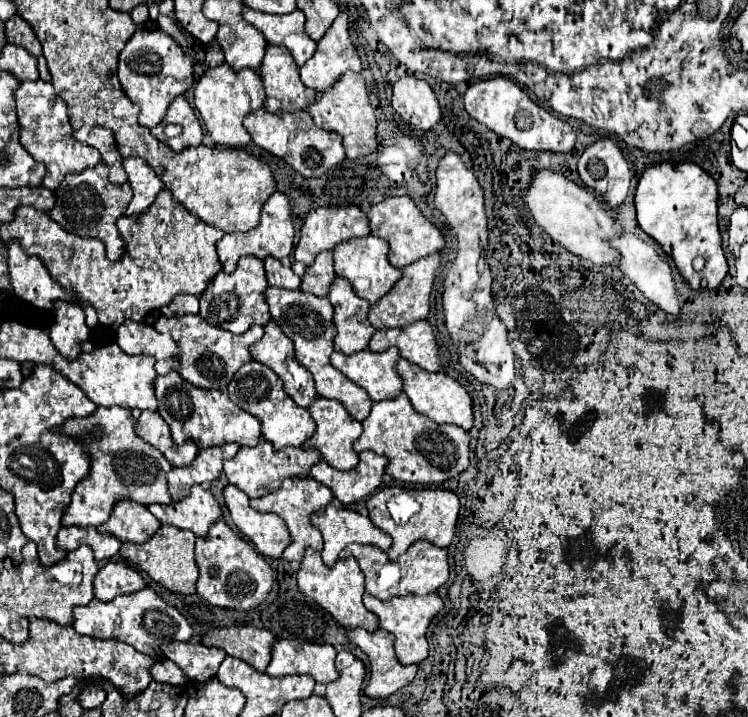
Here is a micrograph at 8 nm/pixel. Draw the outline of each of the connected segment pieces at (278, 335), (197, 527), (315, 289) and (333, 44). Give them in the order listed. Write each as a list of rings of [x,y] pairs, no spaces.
[[[274,321],[264,325],[264,337],[250,347],[250,353],[256,361],[276,371],[276,375],[284,381],[284,391],[294,403],[298,403],[298,407],[308,407],[316,399],[312,375],[296,363],[294,343]]]
[[[192,487],[190,495],[182,501],[172,501],[170,505],[148,505],[148,511],[156,515],[160,523],[188,529],[198,537],[206,537],[208,527],[222,517],[220,505],[214,495],[202,487]]]
[[[322,251],[314,259],[314,263],[306,269],[300,289],[310,291],[310,293],[320,295],[320,297],[326,297],[328,287],[330,287],[334,277],[336,277],[336,273],[332,267],[332,251]]]
[[[342,11],[332,27],[326,31],[324,39],[318,41],[316,53],[300,67],[300,79],[306,87],[324,91],[344,71],[360,69],[360,57],[348,35],[348,15]]]

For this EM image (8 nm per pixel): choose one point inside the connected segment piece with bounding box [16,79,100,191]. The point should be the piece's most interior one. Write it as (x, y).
(45, 132)

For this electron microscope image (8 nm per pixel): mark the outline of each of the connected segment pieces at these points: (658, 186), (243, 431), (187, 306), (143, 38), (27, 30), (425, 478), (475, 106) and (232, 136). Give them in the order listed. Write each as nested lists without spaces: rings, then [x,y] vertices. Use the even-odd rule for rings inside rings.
[[[660,163],[644,171],[636,187],[636,213],[638,223],[646,235],[650,235],[664,253],[674,261],[678,273],[690,285],[690,289],[718,289],[728,275],[728,263],[722,251],[718,217],[716,217],[718,185],[696,163]],[[702,255],[706,265],[702,271],[692,267],[694,257]]]
[[[168,371],[168,375],[156,377],[154,391],[158,399],[158,413],[168,423],[174,443],[184,443],[188,439],[194,439],[200,449],[206,449],[224,443],[254,447],[262,441],[260,421],[250,413],[242,411],[238,405],[234,405],[224,391],[192,387],[192,383],[184,383],[184,379],[176,375],[176,371]]]
[[[176,295],[176,299],[172,299],[172,303],[168,303],[168,307],[162,309],[162,313],[168,317],[182,317],[188,313],[198,313],[198,297]]]
[[[138,29],[120,51],[118,77],[128,99],[140,107],[140,125],[154,127],[160,123],[174,97],[182,95],[192,87],[192,57],[188,57],[182,47],[160,29]]]
[[[14,15],[14,17],[10,17],[6,21],[6,39],[8,39],[8,43],[14,43],[14,45],[24,47],[34,57],[40,57],[42,55],[40,41],[36,39],[32,27],[20,15]]]
[[[400,393],[396,399],[376,401],[372,403],[370,415],[362,421],[362,435],[356,439],[354,449],[360,451],[374,451],[388,459],[386,473],[392,475],[396,481],[408,485],[432,485],[448,481],[460,475],[470,459],[468,459],[468,445],[470,437],[462,427],[456,425],[438,425],[426,415],[420,415],[410,405],[406,393]]]
[[[494,77],[476,81],[464,93],[464,107],[468,115],[500,137],[510,139],[528,151],[552,151],[552,153],[570,153],[576,145],[576,135],[570,123],[554,117],[544,107],[536,105],[512,79]]]
[[[222,63],[214,69],[208,69],[194,87],[194,105],[200,111],[204,125],[216,145],[226,145],[226,147],[248,145],[250,135],[244,129],[242,121],[250,111],[260,109],[262,103],[264,103],[262,81],[260,81],[258,73],[248,67],[244,71],[232,71],[232,67]]]

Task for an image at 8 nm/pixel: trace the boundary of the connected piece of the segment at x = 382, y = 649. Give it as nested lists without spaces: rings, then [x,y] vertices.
[[[356,627],[348,631],[348,639],[370,659],[370,679],[364,689],[368,697],[388,697],[414,679],[418,665],[402,665],[396,659],[394,635],[390,631],[376,629],[368,633]]]

